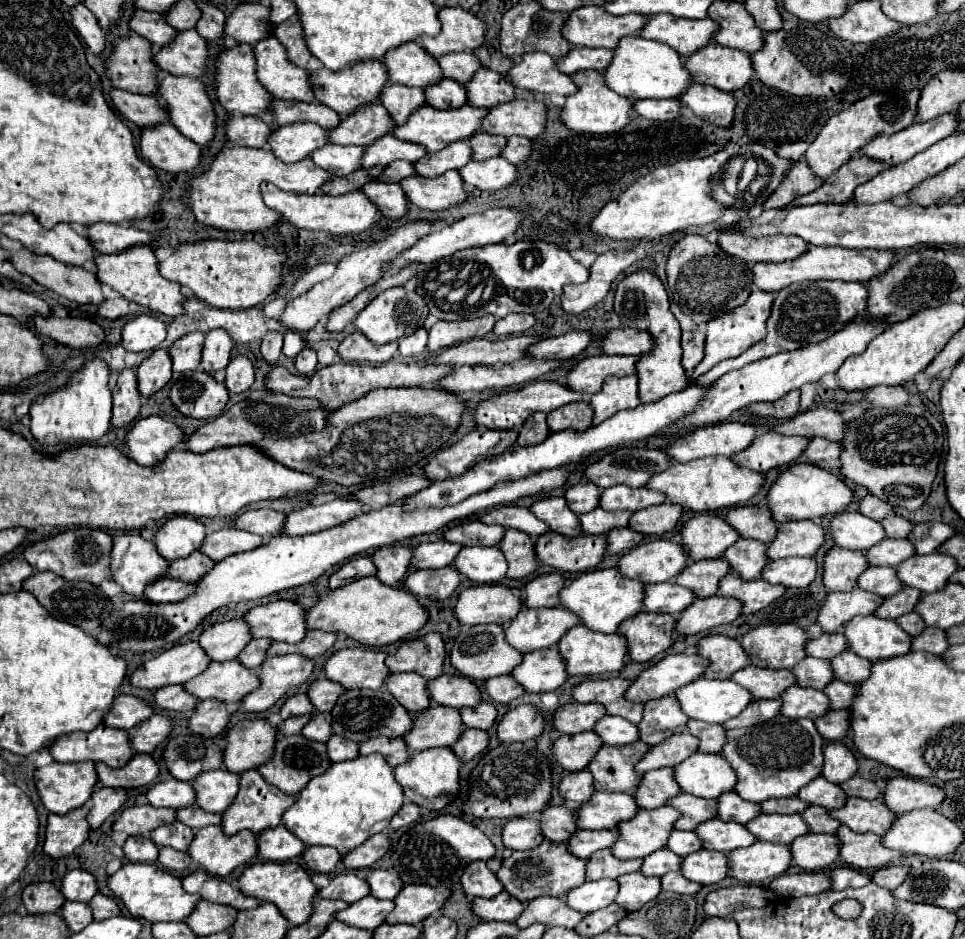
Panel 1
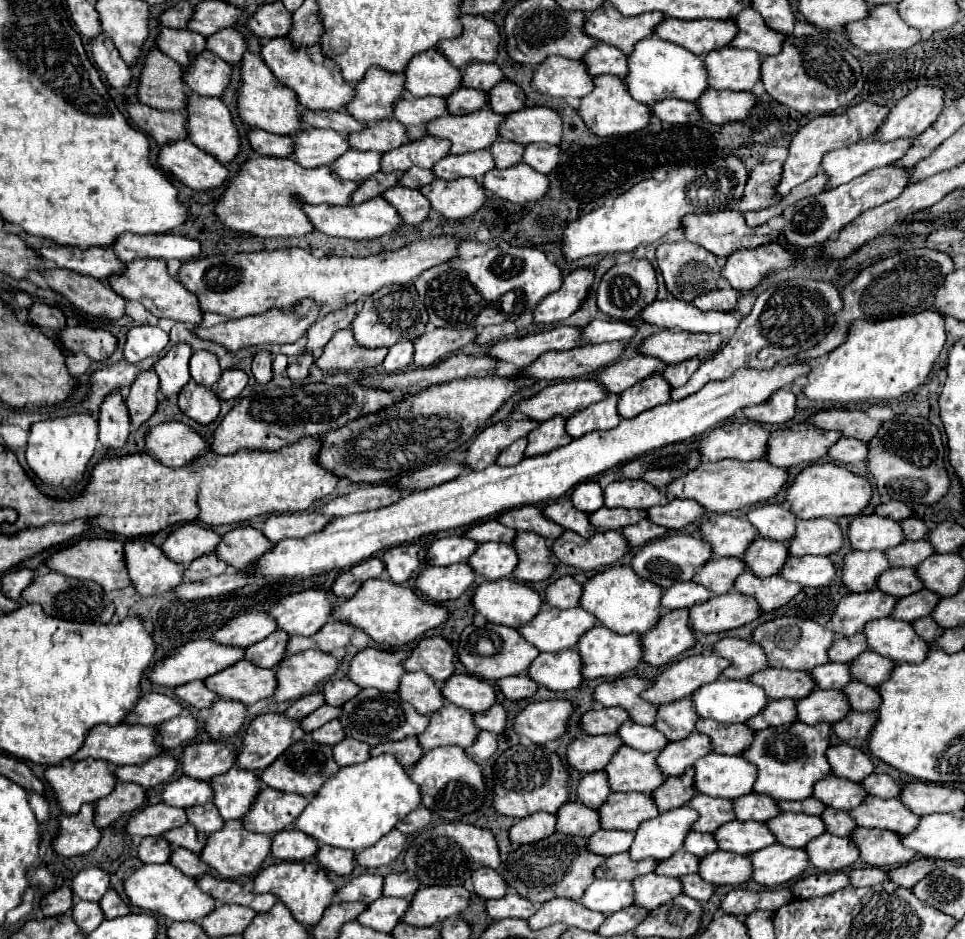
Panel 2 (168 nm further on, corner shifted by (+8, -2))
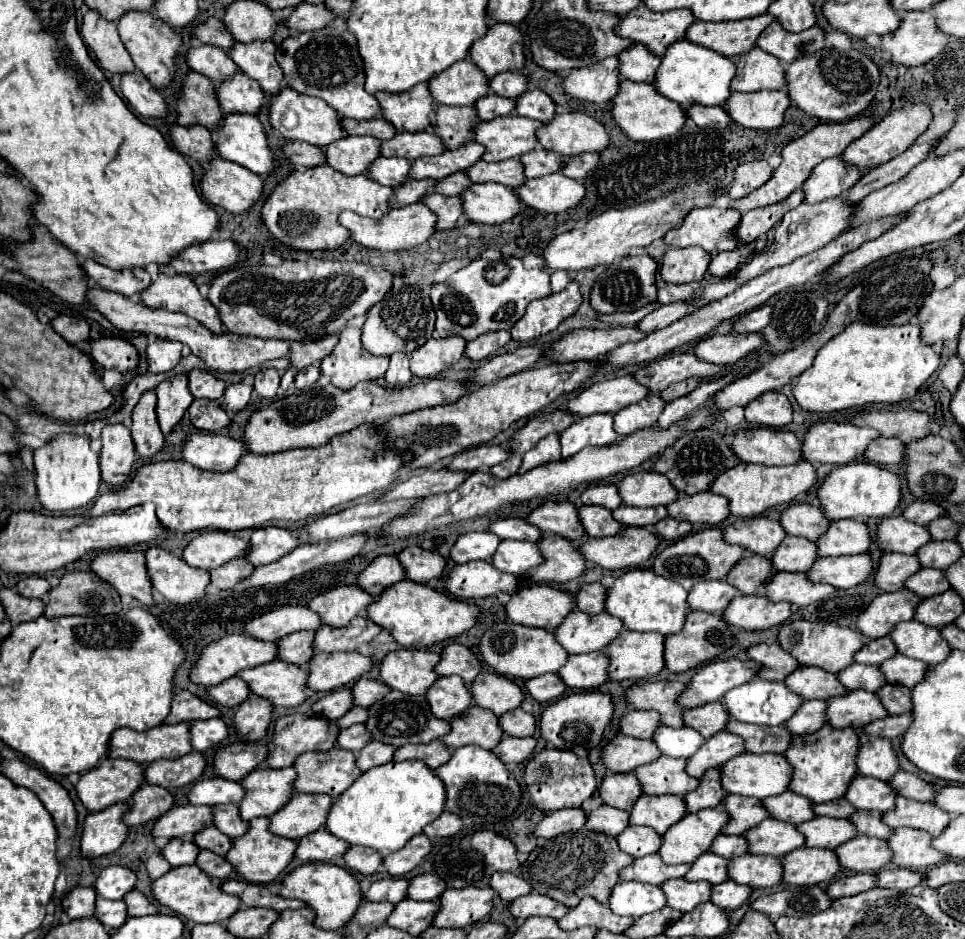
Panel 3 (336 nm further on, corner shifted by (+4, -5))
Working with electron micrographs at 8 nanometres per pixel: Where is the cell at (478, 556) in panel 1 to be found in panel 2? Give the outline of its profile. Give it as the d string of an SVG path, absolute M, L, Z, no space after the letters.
M491 541L491 543L481 543L475 549L475 553L467 559L467 563L477 575L495 581L511 575L511 571L517 565L517 553L507 543Z

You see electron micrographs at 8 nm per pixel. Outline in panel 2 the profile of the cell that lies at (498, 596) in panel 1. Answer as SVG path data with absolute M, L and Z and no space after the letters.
M511 579L485 581L475 587L471 595L475 613L483 615L489 623L519 627L527 623L541 609L543 599L527 585Z

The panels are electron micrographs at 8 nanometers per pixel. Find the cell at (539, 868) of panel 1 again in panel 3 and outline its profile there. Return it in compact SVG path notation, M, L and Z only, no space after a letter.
M579 830L563 836L555 836L551 840L543 840L521 866L521 876L533 884L533 890L551 896L553 900L561 900L569 908L577 906L583 896L593 896L595 900L607 902L615 884L619 882L619 872L629 866L633 858L621 852L617 838L605 836L601 832Z

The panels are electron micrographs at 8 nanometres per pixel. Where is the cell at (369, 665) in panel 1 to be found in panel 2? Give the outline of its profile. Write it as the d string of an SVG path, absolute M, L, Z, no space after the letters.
M367 647L351 659L345 677L361 689L375 687L379 691L395 691L399 687L399 677L405 673L401 667L405 657L405 651L379 651Z

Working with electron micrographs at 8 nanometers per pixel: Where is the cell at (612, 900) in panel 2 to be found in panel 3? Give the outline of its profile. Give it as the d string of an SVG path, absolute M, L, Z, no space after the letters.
M619 882L611 894L609 908L619 916L643 916L667 906L665 892L659 886L643 882Z

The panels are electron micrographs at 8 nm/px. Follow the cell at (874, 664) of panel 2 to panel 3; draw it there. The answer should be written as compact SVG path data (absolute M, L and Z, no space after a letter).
M899 654L899 656L893 656L891 660L887 660L887 664L881 664L879 668L887 676L889 684L897 682L897 684L911 688L923 680L929 664L923 664L921 660L913 660L913 658Z

